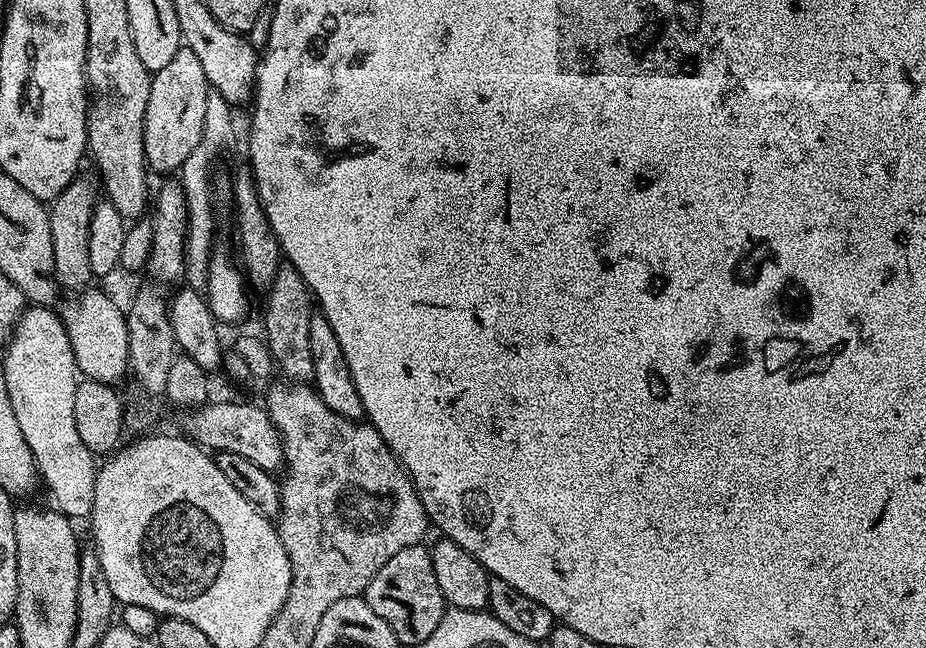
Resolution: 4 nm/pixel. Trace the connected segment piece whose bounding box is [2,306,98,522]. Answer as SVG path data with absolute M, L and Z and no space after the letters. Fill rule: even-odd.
M48 306L25 307L3 349L2 375L6 378L10 406L14 406L14 418L18 418L30 454L34 454L39 479L52 495L51 503L56 511L79 522L92 514L98 460L82 442L74 422L78 369L64 321L52 311Z

